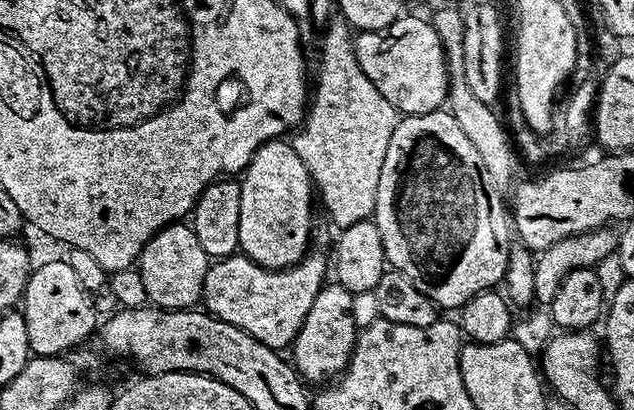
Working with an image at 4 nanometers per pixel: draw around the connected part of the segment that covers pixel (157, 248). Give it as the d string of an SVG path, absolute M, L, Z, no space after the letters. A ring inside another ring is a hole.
M176 223L167 225L160 233L153 235L153 239L149 239L149 243L139 252L137 268L145 283L145 295L152 306L189 309L200 304L209 258L202 250L192 226Z

